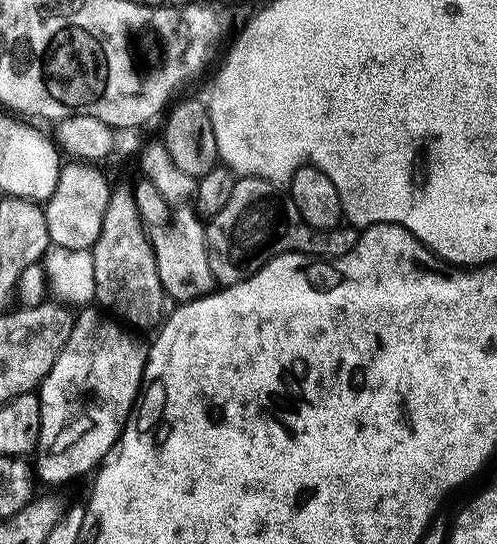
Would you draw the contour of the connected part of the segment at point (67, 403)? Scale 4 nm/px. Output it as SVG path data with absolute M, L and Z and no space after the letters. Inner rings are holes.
M94 307L83 308L75 316L72 335L68 335L68 343L64 343L56 363L52 363L52 371L48 371L40 386L42 414L36 450L37 457L39 456L38 465L36 461L36 477L39 482L47 481L50 485L58 485L80 473L89 474L105 459L108 451L117 443L122 426L135 408L144 385L147 342L137 341L129 328L123 327L105 312L90 308Z

